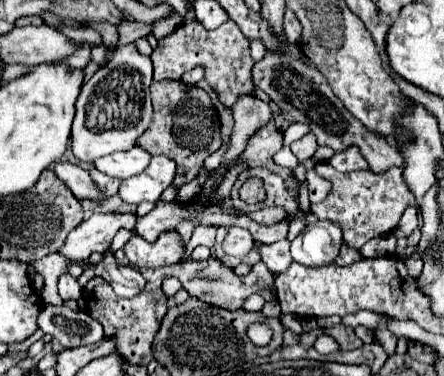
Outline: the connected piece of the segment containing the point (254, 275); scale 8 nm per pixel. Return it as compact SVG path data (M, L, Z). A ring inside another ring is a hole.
M218 258L208 260L188 260L182 264L174 264L174 276L182 282L184 290L190 290L192 296L200 298L202 302L208 302L212 306L220 306L226 310L238 310L242 308L244 300L252 294L260 294L266 300L276 300L276 288L274 288L274 276L264 266L264 262L258 262L252 266L252 270L246 276L238 276L232 268L224 266Z

